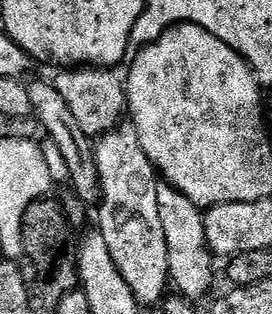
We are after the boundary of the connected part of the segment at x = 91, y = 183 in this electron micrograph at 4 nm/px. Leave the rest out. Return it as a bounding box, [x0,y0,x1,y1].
[27,82,100,205]

